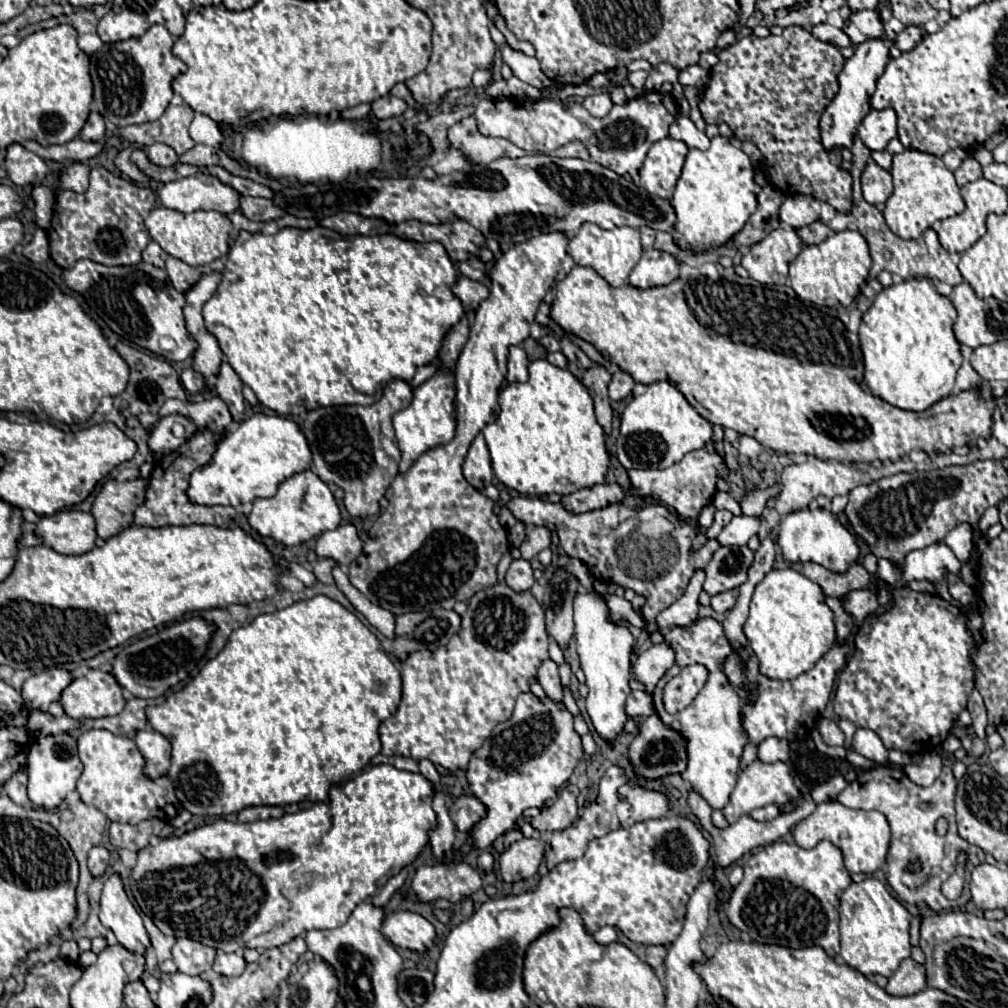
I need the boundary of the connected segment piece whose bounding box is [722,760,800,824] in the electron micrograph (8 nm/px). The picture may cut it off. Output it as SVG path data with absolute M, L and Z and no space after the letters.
M754 760L746 770L740 772L736 788L730 794L730 802L722 808L722 812L724 812L724 818L728 820L728 824L734 824L742 814L750 814L752 810L768 806L768 804L784 806L786 802L794 800L798 794L800 794L800 786L796 786L796 782L794 782L790 764L784 764L784 762L764 764L760 760Z

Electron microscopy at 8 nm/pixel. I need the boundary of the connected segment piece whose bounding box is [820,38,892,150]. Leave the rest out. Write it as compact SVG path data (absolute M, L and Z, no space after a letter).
M888 38L862 42L856 46L856 54L846 60L846 64L838 76L840 92L830 102L830 106L822 112L822 118L820 118L820 136L822 136L822 146L826 146L826 150L842 150L842 148L852 146L856 128L860 126L864 116L870 112L868 102L870 102L872 92L876 90L876 80L882 76L886 64L890 60L890 56L888 56L890 44L892 42Z

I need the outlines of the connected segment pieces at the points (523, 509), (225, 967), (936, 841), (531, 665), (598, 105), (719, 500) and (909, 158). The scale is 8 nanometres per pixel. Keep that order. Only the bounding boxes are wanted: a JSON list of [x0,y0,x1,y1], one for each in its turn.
[[504,496,720,632],[214,952,246,976],[838,766,984,906],[380,582,548,772],[584,94,612,118],[713,491,742,516],[882,150,966,240]]

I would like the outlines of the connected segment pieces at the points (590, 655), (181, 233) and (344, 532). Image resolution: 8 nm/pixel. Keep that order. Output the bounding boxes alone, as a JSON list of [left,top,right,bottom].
[[574,590,634,742],[144,206,232,266],[316,524,362,566]]

